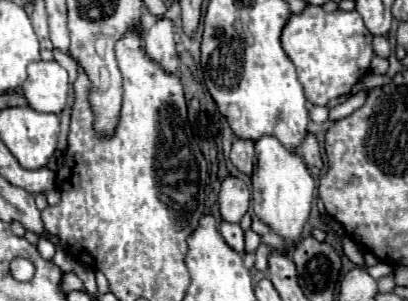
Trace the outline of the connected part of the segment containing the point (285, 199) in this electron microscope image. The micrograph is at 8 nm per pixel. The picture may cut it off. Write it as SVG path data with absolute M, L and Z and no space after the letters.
M273 136L257 140L255 154L257 154L257 172L253 172L251 176L253 184L251 206L257 218L267 226L271 226L283 238L283 254L287 256L289 250L295 248L297 242L301 240L303 226L311 212L315 182L307 172L301 156L285 150L285 146L281 146L281 142L277 142L277 138Z

